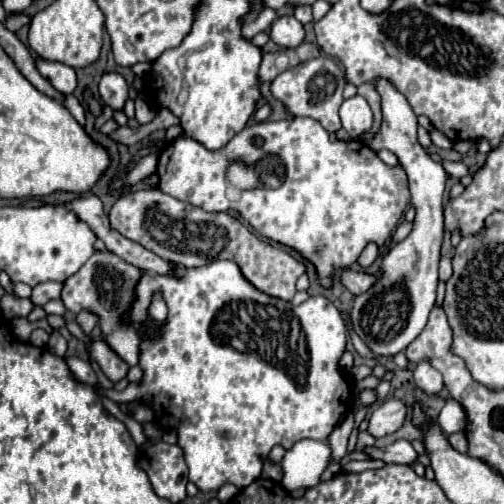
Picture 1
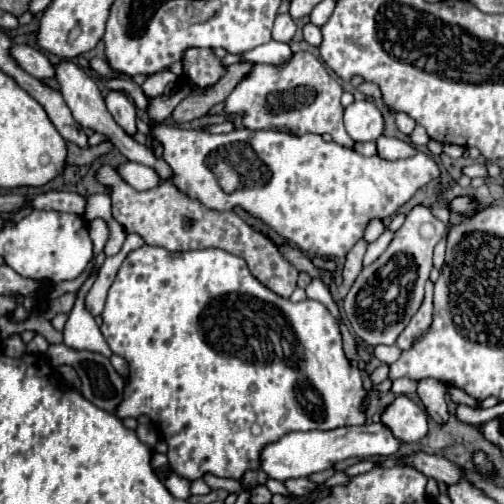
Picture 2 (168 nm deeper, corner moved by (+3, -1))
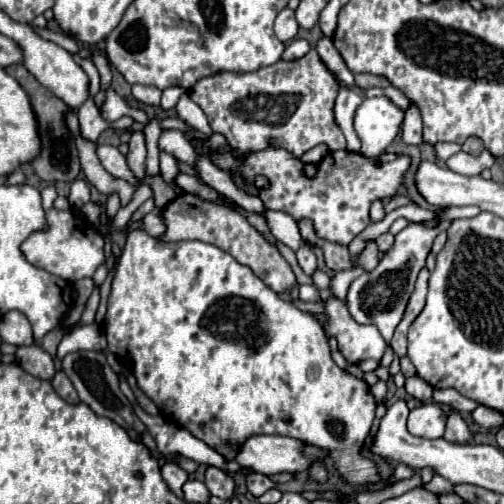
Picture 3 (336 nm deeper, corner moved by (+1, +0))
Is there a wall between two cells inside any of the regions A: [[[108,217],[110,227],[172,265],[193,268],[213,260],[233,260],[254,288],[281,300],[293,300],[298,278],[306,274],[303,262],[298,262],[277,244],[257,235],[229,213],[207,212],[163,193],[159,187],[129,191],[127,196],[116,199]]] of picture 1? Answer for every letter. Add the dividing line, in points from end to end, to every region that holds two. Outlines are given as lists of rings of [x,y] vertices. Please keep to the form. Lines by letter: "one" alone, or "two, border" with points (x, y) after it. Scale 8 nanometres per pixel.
A: one

